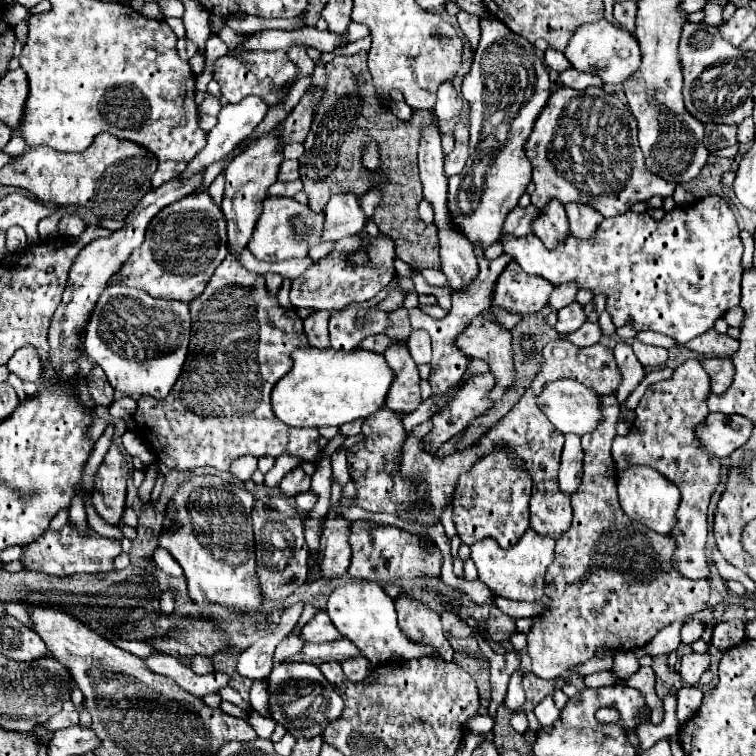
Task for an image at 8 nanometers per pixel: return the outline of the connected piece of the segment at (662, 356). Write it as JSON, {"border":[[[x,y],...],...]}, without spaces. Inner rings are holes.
{"border":[[[638,340],[632,342],[634,354],[638,356],[642,366],[662,366],[668,360],[668,350],[666,348],[656,348],[656,346],[646,346]]]}

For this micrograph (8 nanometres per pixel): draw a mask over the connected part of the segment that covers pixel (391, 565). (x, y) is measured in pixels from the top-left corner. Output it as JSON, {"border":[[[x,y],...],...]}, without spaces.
{"border":[[[356,520],[352,522],[352,534],[350,534],[350,546],[352,546],[352,562],[348,568],[350,576],[368,578],[372,582],[378,582],[380,586],[386,586],[394,578],[438,578],[442,568],[442,554],[436,546],[426,550],[420,544],[420,538],[416,534],[410,534],[398,526],[378,524],[374,520]]]}

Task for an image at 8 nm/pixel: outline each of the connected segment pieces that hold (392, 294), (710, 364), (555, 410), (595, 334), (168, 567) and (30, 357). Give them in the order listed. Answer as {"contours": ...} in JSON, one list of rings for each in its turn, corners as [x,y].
{"contours":[[[[392,288],[392,290],[386,294],[386,298],[380,302],[380,308],[382,308],[382,310],[388,310],[388,312],[398,310],[398,308],[402,308],[402,300],[404,300],[404,298],[406,298],[406,292],[404,292],[404,290]]],[[[706,358],[702,360],[704,370],[710,374],[710,388],[714,394],[724,394],[734,378],[734,364],[728,358]]],[[[554,380],[546,382],[542,388],[542,394],[538,396],[538,406],[546,414],[546,418],[564,434],[588,434],[598,426],[602,420],[602,414],[598,410],[598,394],[594,394],[590,388],[582,386],[576,380]]],[[[584,322],[582,328],[578,328],[576,332],[570,332],[566,334],[566,340],[572,342],[574,346],[592,346],[600,340],[602,332],[600,332],[600,326],[598,324],[592,324],[592,322]]],[[[158,548],[154,552],[154,562],[166,572],[166,574],[172,574],[172,576],[182,576],[182,568],[178,566],[178,562],[172,558],[172,554],[168,554],[168,550],[162,550]]],[[[30,346],[16,350],[16,354],[8,360],[6,368],[8,368],[8,372],[16,374],[22,382],[40,380],[40,362],[36,358],[36,350],[30,350]]]]}

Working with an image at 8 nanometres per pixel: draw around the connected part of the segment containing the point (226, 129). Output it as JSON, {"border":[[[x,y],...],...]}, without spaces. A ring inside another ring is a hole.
{"border":[[[250,96],[250,98],[244,98],[244,100],[238,102],[238,104],[228,104],[228,106],[224,106],[224,108],[220,110],[220,114],[218,114],[218,124],[208,132],[208,144],[206,144],[206,148],[200,150],[200,152],[194,156],[194,160],[186,166],[186,170],[184,170],[180,176],[186,180],[186,178],[190,178],[190,176],[194,176],[194,174],[198,174],[198,172],[202,172],[202,170],[206,170],[210,164],[224,160],[226,154],[228,154],[230,150],[234,150],[234,146],[236,146],[240,140],[244,140],[246,136],[252,134],[252,130],[264,120],[266,112],[268,112],[268,106],[262,104],[262,100],[260,100],[258,96]]]}

